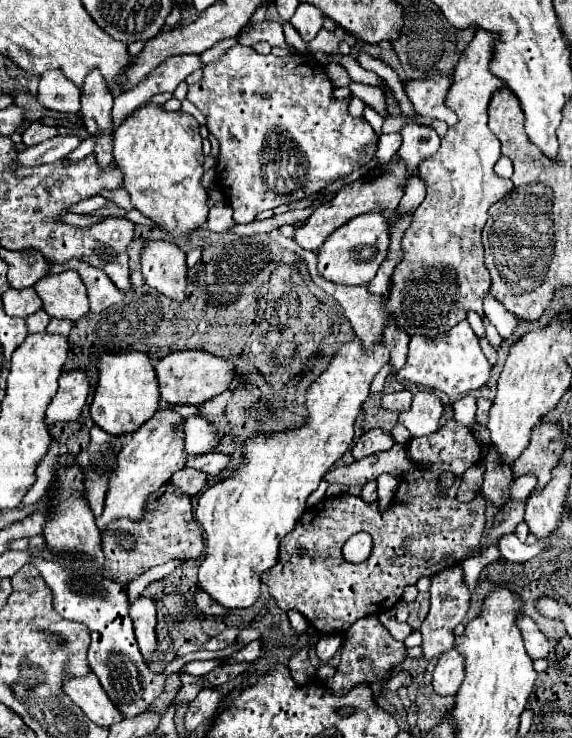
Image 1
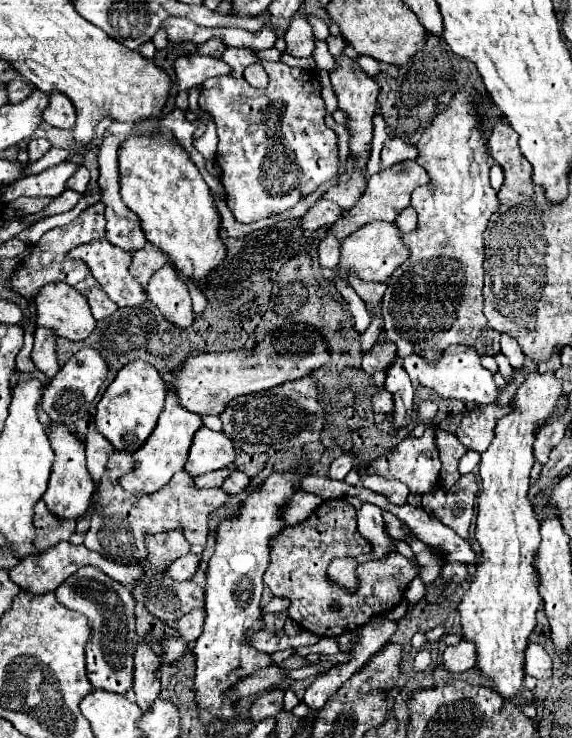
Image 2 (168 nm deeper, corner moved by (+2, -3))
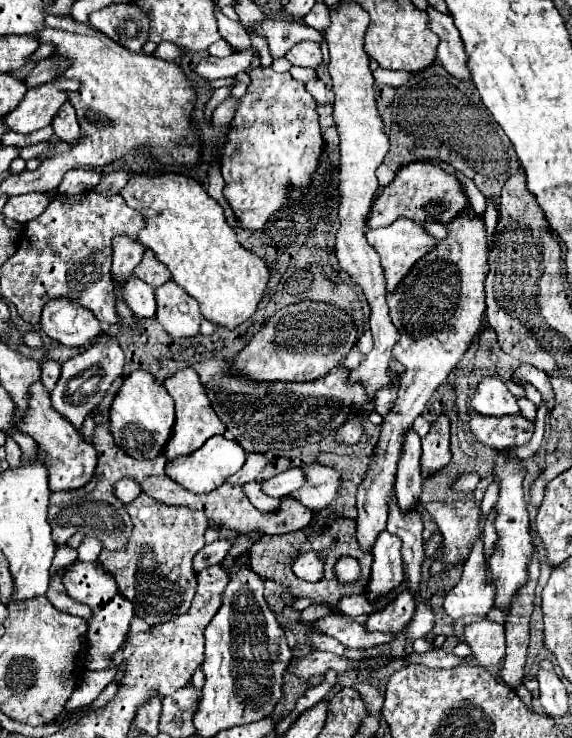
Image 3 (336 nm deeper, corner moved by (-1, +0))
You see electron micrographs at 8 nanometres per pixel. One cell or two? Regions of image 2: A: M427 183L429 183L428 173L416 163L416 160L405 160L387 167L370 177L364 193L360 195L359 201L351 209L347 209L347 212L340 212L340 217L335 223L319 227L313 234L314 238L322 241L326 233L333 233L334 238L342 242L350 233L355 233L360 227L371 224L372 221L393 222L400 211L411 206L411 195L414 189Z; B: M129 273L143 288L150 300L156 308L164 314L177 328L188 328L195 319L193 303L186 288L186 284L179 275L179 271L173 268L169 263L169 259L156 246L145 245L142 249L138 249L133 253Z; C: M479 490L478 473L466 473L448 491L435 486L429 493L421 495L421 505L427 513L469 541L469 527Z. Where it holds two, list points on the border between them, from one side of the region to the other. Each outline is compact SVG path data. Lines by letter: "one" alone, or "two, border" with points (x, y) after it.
A: one
B: two, border (168, 262), (165, 262), (151, 275), (146, 283), (146, 287)
C: one

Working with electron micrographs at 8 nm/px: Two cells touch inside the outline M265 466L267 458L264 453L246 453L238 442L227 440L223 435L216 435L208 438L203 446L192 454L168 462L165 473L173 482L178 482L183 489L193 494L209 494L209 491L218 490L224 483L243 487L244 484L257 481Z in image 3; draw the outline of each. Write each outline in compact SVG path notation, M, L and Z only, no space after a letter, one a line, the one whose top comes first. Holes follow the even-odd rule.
M216 435L208 438L203 446L192 454L168 462L165 466L165 473L173 482L178 482L183 489L193 492L193 494L209 494L209 491L218 490L230 476L243 467L246 456L245 449L238 442L227 440L223 435Z
M247 453L243 467L230 476L226 483L243 487L244 484L257 481L257 477L260 476L265 466L267 466L267 458L264 453Z

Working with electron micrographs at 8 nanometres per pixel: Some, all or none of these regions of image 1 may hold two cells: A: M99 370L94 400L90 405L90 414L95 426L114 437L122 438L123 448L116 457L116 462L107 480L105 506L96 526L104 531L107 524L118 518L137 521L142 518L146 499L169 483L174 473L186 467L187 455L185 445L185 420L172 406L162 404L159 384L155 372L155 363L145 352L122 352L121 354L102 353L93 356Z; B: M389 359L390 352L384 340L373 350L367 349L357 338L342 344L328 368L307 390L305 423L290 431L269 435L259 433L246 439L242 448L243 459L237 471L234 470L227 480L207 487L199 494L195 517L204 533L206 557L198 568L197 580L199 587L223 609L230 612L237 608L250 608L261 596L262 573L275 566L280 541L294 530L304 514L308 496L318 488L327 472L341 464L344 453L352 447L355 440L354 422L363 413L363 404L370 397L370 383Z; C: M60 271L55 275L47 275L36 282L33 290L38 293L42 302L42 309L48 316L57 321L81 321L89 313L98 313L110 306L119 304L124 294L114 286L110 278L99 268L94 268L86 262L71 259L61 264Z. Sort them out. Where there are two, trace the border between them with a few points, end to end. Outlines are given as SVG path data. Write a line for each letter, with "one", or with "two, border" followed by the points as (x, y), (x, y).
A: two, border (162, 404), (136, 431), (122, 438)
B: one
C: two, border (60, 271), (71, 268), (78, 274), (86, 290), (90, 312)

